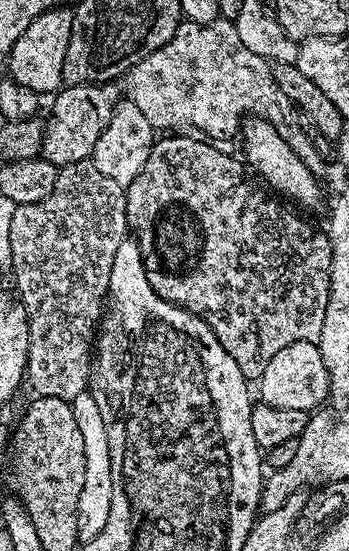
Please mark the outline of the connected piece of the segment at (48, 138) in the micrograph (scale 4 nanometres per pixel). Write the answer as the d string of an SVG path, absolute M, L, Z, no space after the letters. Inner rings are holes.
M113 83L71 85L62 88L52 98L53 114L50 115L49 121L44 122L45 134L40 156L58 167L90 160L95 143L99 143L99 135L103 135L107 123L111 123L113 108L117 106L118 100L119 89Z

